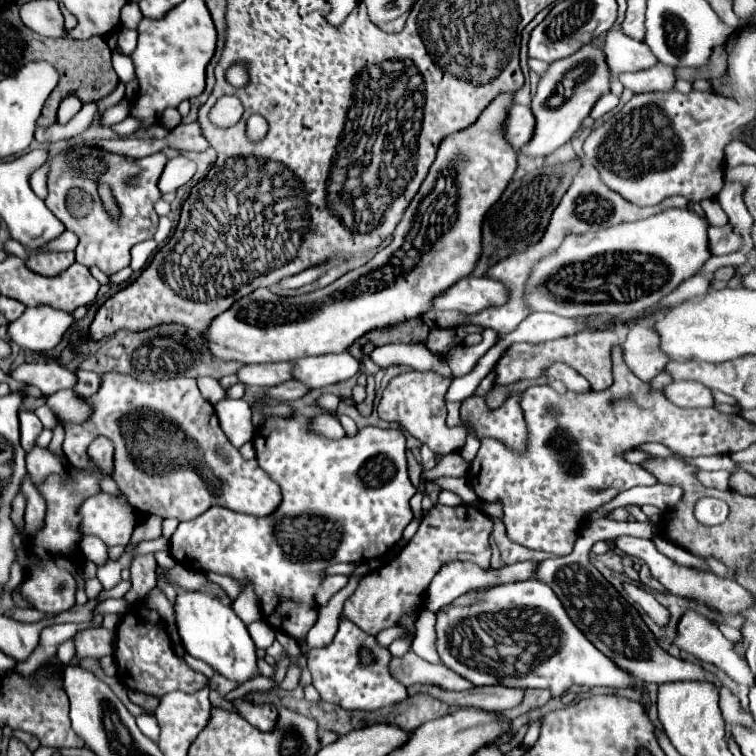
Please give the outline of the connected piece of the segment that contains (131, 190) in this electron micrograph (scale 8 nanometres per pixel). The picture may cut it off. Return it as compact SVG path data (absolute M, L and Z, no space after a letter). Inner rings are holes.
M81 145L65 151L49 151L49 175L47 189L49 195L45 205L51 213L79 237L75 249L77 261L85 267L99 267L105 275L113 275L129 265L131 247L139 241L151 239L157 229L157 213L153 205L159 201L161 191L157 187L159 177L167 157L163 153L153 153L143 159L133 159L121 153L109 153L99 147ZM109 185L119 207L117 217L109 217L105 209L99 187Z

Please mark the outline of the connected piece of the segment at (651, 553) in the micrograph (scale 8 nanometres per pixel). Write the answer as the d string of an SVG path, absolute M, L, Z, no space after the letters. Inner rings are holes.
M621 535L615 539L615 547L621 549L623 553L631 555L631 557L639 557L641 561L647 563L647 567L651 569L651 575L671 593L675 595L681 595L681 597L691 597L691 599L699 599L707 605L711 605L713 609L721 611L721 613L727 613L727 615L733 615L741 609L747 609L751 603L753 603L753 597L735 581L735 579L723 579L723 577L717 577L715 573L711 571L701 571L701 569L695 569L695 567L685 567L685 565L677 565L673 559L665 557L663 553L657 551L655 543L651 539L643 539L639 537L631 537L631 535Z

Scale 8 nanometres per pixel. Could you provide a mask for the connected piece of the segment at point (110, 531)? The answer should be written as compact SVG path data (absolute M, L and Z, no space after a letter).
M95 495L79 507L81 513L81 533L101 537L109 547L127 545L129 537L137 525L135 509L127 499L117 499L111 495Z

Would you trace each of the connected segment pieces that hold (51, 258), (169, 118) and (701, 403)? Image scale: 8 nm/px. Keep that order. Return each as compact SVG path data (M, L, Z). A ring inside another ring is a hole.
M43 253L43 255L31 255L27 259L29 269L39 269L43 275L59 275L69 265L75 263L75 253Z
M168 108L163 112L160 124L163 125L165 129L169 129L169 131L171 131L171 129L173 129L173 127L177 127L179 123L181 123L181 117L179 117L179 113L177 113L176 108Z
M673 381L663 389L663 395L677 407L711 407L711 389L697 381Z

